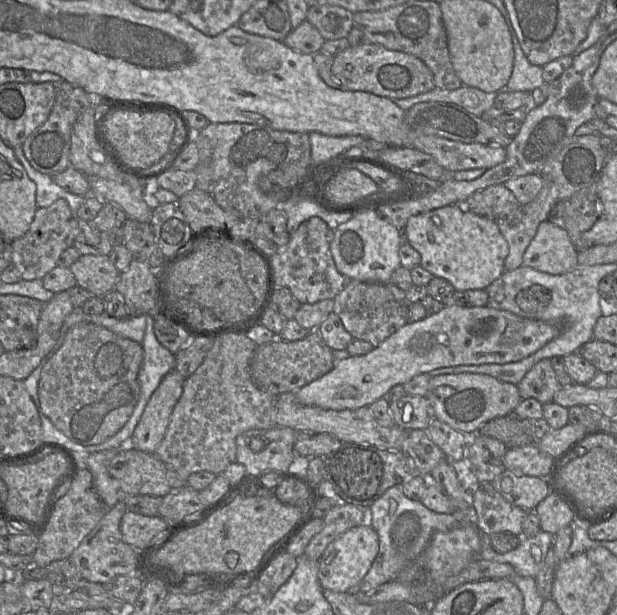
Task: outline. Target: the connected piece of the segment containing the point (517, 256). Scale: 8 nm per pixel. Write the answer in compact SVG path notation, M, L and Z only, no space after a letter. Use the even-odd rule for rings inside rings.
M543 178L543 186L534 200L519 205L515 211L495 218L509 246L504 270L512 271L523 265L523 255L534 238L539 224L548 220L550 211L558 202L558 187Z

